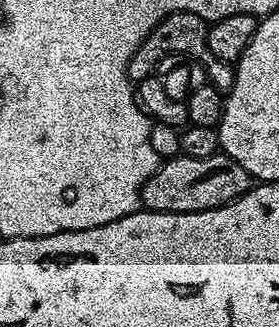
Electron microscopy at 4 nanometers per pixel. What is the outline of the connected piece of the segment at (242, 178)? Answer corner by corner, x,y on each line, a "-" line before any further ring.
216,153
212,157
177,155
174,159
159,162
157,171
142,186
141,206
148,211
164,213
196,213
228,205
250,190
250,175
236,161

